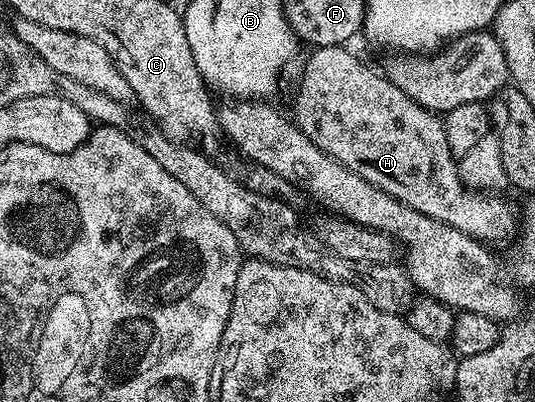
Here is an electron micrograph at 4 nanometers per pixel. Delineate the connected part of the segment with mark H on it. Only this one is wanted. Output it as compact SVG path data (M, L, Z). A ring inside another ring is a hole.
M346 45L320 46L312 49L311 55L304 60L299 87L295 90L295 103L290 110L295 127L334 162L349 168L349 172L361 176L361 180L369 180L373 188L381 188L381 192L433 220L457 228L484 244L507 242L514 234L516 237L516 207L514 210L498 193L464 187L457 157L446 139L444 119L409 100L409 96L405 96L405 92L401 92L386 73L370 70L353 51L347 49L351 48Z

